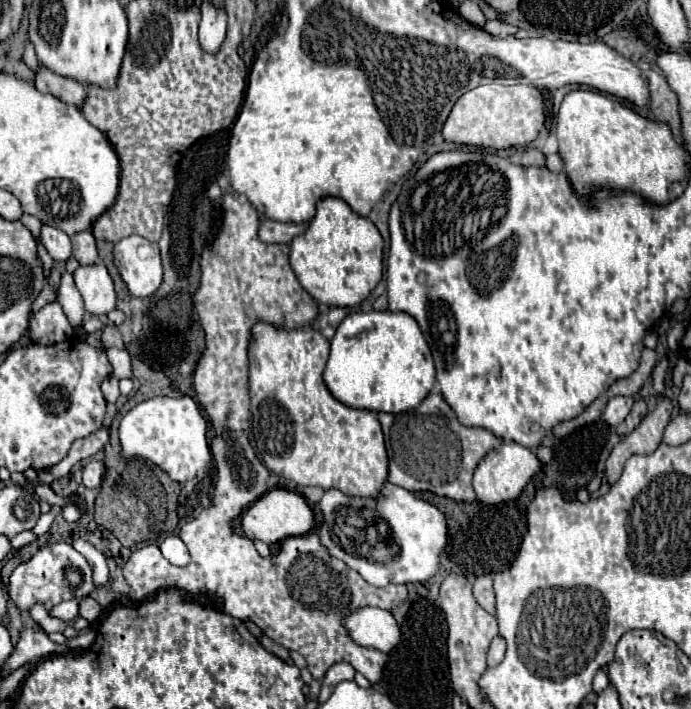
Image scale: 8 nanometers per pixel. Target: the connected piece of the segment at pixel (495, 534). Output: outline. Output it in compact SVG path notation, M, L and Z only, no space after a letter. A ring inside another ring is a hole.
M420 492L420 498L434 504L448 520L448 556L452 562L456 562L462 572L470 576L500 572L508 568L516 558L516 548L520 548L522 536L526 534L526 516L524 512L514 504L482 504L482 502L470 502L460 504L450 498L440 498L432 492ZM516 524L518 524L518 542L516 542Z

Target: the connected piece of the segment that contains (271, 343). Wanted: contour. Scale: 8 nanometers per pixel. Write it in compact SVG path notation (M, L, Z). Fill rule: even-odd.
M256 324L250 346L250 412L252 436L256 450L262 454L264 466L274 474L296 482L298 486L320 486L322 490L336 488L346 496L382 498L382 486L388 478L388 454L376 412L356 410L338 402L322 380L328 360L330 342L314 328L278 330L270 324Z

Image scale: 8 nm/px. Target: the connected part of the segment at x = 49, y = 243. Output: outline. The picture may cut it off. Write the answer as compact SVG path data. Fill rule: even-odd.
M42 226L42 234L40 234L40 242L42 246L48 250L48 254L56 260L68 260L72 256L72 242L66 236L66 232L52 228L52 226Z

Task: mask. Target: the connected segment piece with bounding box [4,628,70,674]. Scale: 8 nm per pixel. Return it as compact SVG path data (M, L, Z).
M30 628L20 634L20 640L18 640L14 652L10 654L10 658L4 664L4 672L10 674L30 660L40 660L40 658L44 660L44 658L56 656L56 654L66 654L66 652L70 652L70 648L50 642L50 638L42 632L42 628Z

